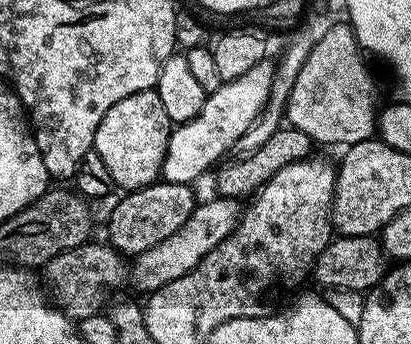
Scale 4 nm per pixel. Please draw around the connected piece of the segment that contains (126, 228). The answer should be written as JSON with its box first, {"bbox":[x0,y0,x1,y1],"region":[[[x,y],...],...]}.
{"bbox":[108,182,196,258],"region":[[[155,182],[147,188],[136,188],[125,193],[126,196],[110,212],[110,237],[108,243],[123,257],[133,258],[144,250],[152,250],[164,238],[176,234],[184,222],[192,215],[196,207],[195,189],[189,184],[168,184]]]}

